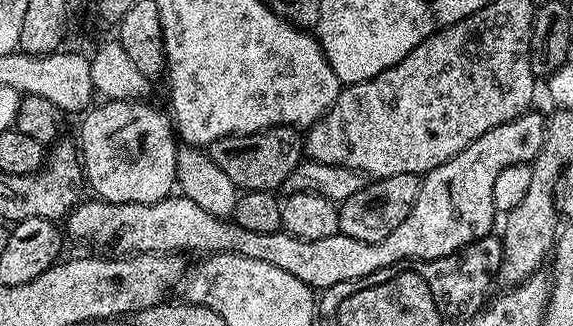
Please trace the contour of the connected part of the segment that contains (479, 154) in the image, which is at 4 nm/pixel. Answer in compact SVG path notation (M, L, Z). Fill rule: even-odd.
M532 109L525 115L519 115L513 121L509 121L505 125L497 125L497 129L489 129L489 133L481 133L481 137L477 137L477 141L473 141L473 145L469 145L461 153L457 153L457 157L453 157L449 161L445 161L445 165L441 165L437 169L427 172L422 176L419 184L419 192L417 193L417 201L413 205L413 209L409 213L409 217L405 217L405 221L401 221L401 225L397 225L397 229L393 229L393 233L389 233L389 237L385 237L376 243L366 243L365 241L357 241L348 235L334 235L333 237L321 237L320 239L296 239L293 235L288 235L286 231L280 229L273 233L249 233L249 229L241 229L233 221L228 221L226 218L209 213L205 209L201 209L201 205L197 205L197 201L193 201L189 197L185 197L181 193L172 193L165 199L158 199L155 203L104 203L98 197L91 197L91 200L80 201L70 215L65 220L65 235L68 240L76 239L79 243L88 243L91 247L116 247L116 252L123 255L144 255L145 253L188 253L187 251L201 251L200 253L214 252L231 252L233 254L241 254L245 257L256 258L258 261L267 261L271 265L277 266L278 269L285 270L286 273L291 273L293 277L297 277L298 281L303 281L311 288L326 289L333 285L341 285L341 281L357 281L361 277L369 277L373 273L377 273L386 267L392 267L395 263L405 263L408 261L418 261L421 259L440 259L446 255L452 255L454 251L459 251L465 245L469 245L478 239L484 239L486 235L492 234L491 226L495 223L497 212L493 205L493 181L497 181L497 177L501 174L501 169L509 169L509 165L517 165L518 163L530 163L531 160L537 157L537 153L541 149L541 145L547 136L547 119L544 116L539 116L538 110Z

